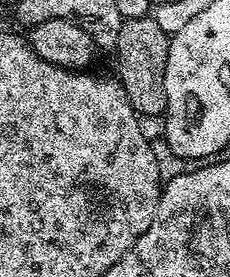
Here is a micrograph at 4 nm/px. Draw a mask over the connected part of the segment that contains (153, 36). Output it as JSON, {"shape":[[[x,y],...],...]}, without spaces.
{"shape":[[[153,17],[129,19],[119,30],[119,36],[114,50],[119,51],[119,72],[117,78],[127,95],[128,101],[133,105],[135,114],[140,117],[146,115],[162,116],[167,109],[165,97],[165,65],[169,57],[170,38],[157,25]]]}

